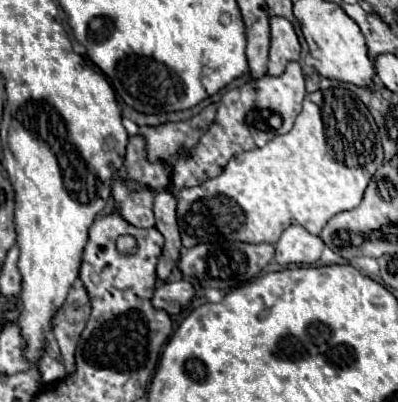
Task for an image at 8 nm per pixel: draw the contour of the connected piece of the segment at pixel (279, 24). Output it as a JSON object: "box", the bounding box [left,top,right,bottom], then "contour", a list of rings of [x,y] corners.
{"box":[269,18,301,76],"contour":[[[271,18],[271,50],[269,50],[269,76],[281,76],[287,62],[299,60],[301,44],[293,24],[285,18]]]}

